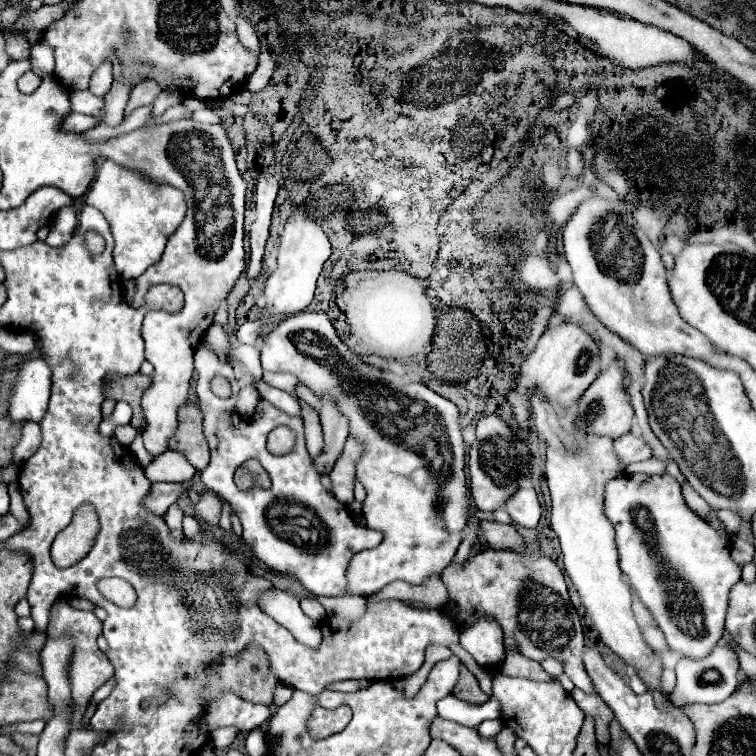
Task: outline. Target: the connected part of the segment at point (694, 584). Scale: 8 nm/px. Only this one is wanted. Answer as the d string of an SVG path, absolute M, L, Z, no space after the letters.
M626 474L610 480L604 490L604 514L616 530L620 570L630 578L630 586L652 612L666 636L668 646L688 658L706 656L722 636L728 592L742 574L740 566L736 566L730 558L728 538L720 536L686 506L680 484L672 476Z

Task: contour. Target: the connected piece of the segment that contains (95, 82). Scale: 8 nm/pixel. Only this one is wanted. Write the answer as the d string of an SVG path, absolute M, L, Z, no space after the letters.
M106 62L94 72L90 82L90 92L96 96L104 96L110 90L110 86L112 86L112 66Z

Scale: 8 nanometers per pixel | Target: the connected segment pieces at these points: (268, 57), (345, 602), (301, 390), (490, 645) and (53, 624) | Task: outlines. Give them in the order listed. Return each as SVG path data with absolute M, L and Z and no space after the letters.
M260 40L260 46L262 46L260 64L258 64L256 72L248 78L248 90L250 90L250 92L262 90L262 88L268 84L268 80L270 80L274 68L276 68L276 66L274 66L274 58L272 58L272 54L270 54L270 48L266 46L266 40Z
M360 596L314 598L324 606L328 615L335 613L350 621L356 621L365 612L366 600Z
M296 384L296 390L294 390L294 392L296 392L298 398L302 398L304 402L308 402L312 408L318 406L318 398L316 398L316 396L314 396L314 394L304 386L304 384Z
M482 620L474 626L462 630L460 634L460 646L482 666L500 666L504 660L504 648L502 648L502 628L496 620Z
M56 600L50 608L50 624L46 628L48 638L50 636L74 636L74 656L70 658L70 690L72 698L78 704L74 710L72 724L76 728L82 728L82 716L86 712L86 704L90 702L92 694L114 676L114 666L106 658L106 654L98 648L96 638L102 634L102 622L94 616L94 612L82 612L72 606L68 606L64 600Z

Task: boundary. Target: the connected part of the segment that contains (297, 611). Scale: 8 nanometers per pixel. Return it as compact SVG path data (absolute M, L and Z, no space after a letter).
M282 590L266 592L260 598L260 608L268 616L272 616L276 622L286 626L298 642L306 644L308 648L318 648L320 646L320 642L322 642L320 622L304 616L296 596L292 596L288 592L282 592Z

